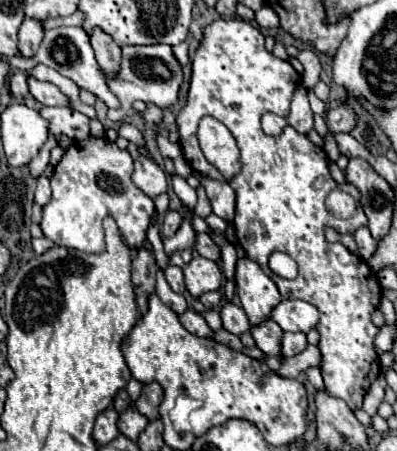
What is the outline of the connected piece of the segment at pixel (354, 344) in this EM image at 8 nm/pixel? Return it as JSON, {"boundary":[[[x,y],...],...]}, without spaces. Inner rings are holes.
{"boundary":[[[215,19],[211,25],[205,27],[201,45],[193,59],[193,75],[191,75],[191,87],[187,95],[187,105],[177,113],[177,131],[179,131],[179,143],[183,149],[183,157],[189,163],[189,167],[197,173],[203,173],[211,179],[223,181],[223,173],[213,167],[197,141],[197,125],[201,117],[211,115],[217,121],[225,123],[231,135],[235,137],[239,151],[241,151],[241,171],[231,179],[231,185],[237,193],[237,215],[235,215],[235,231],[237,241],[247,251],[247,257],[257,261],[261,269],[275,281],[279,293],[285,299],[303,299],[311,305],[315,305],[321,313],[317,331],[321,335],[319,339],[319,351],[321,351],[321,371],[325,377],[325,387],[331,395],[345,399],[345,403],[357,411],[363,409],[363,399],[371,387],[371,383],[379,377],[381,365],[379,355],[375,351],[375,337],[379,333],[379,327],[373,325],[371,315],[379,307],[381,301],[381,285],[377,279],[377,273],[355,253],[351,253],[343,243],[327,243],[323,229],[327,225],[335,227],[339,233],[355,233],[357,227],[365,227],[367,219],[361,209],[349,219],[335,219],[325,209],[325,195],[331,189],[343,189],[347,191],[357,203],[361,199],[361,193],[357,187],[345,183],[339,185],[333,181],[329,173],[329,157],[323,151],[323,147],[313,145],[305,135],[299,135],[293,127],[285,127],[281,135],[269,137],[261,131],[261,115],[263,113],[275,113],[281,117],[289,115],[289,103],[293,99],[293,91],[301,85],[301,75],[293,69],[289,61],[277,59],[273,53],[265,49],[265,37],[261,31],[243,19]],[[275,251],[283,251],[289,257],[293,257],[299,265],[299,281],[283,281],[279,275],[275,275],[267,261]]]}

